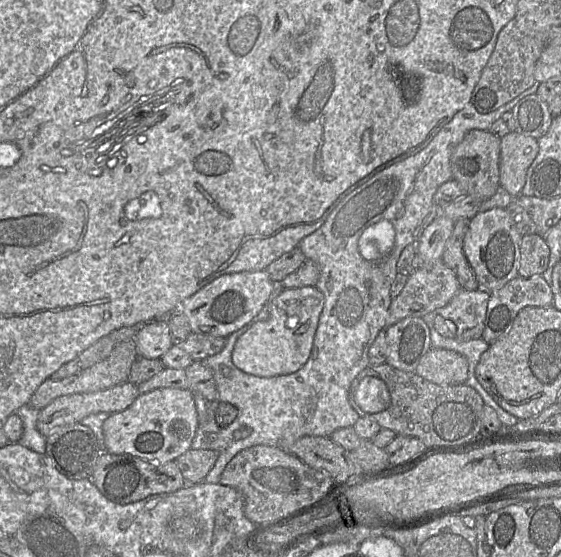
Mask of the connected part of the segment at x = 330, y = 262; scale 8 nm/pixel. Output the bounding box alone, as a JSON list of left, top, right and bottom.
[201,82,539,451]

